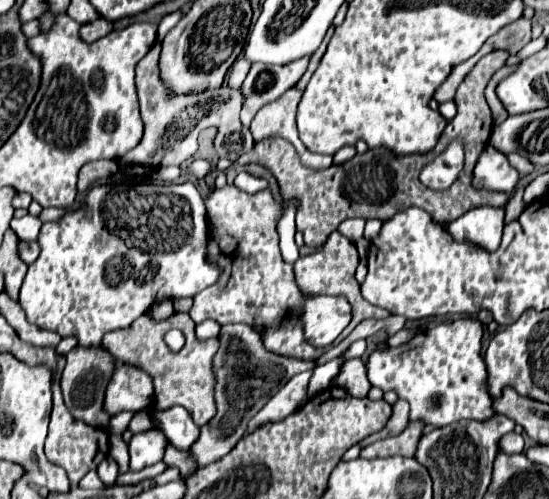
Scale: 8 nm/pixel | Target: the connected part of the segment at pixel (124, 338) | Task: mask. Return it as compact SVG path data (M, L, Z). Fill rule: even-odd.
M175 312L165 320L153 320L149 314L143 314L131 326L105 334L103 348L117 360L143 366L143 370L147 370L153 376L155 408L167 410L167 406L171 408L171 406L179 404L191 414L191 418L197 426L203 426L205 420L211 420L215 416L211 360L219 348L219 340L211 338L207 342L201 342L195 336L195 322L191 320L189 314ZM171 328L179 328L185 336L185 346L179 352L171 352L163 340L163 336Z

